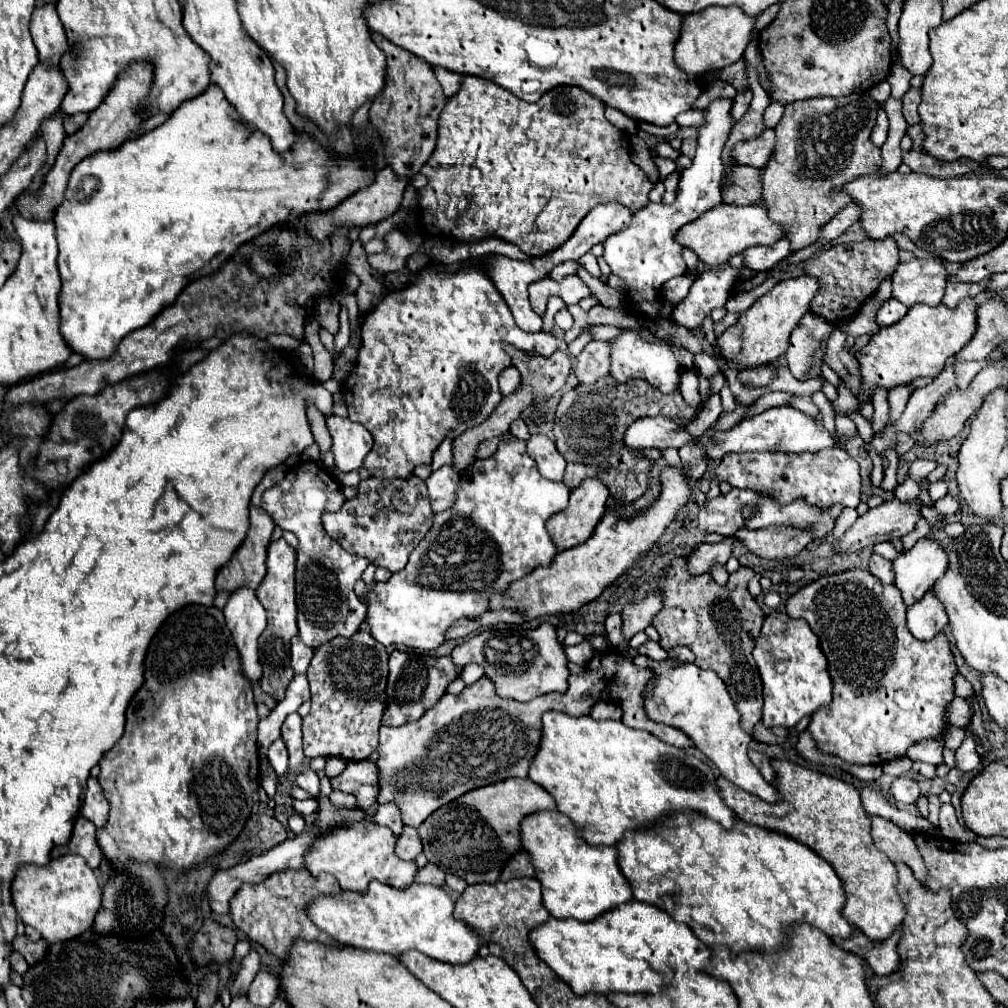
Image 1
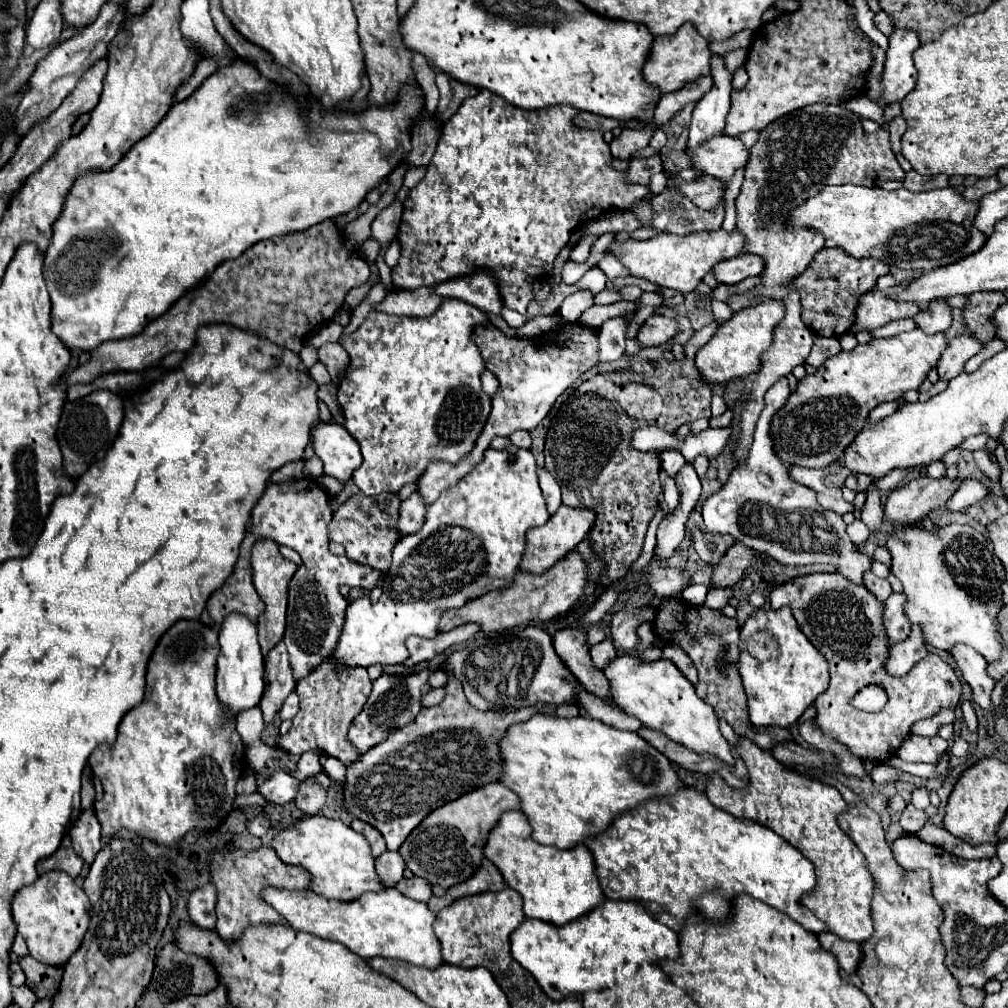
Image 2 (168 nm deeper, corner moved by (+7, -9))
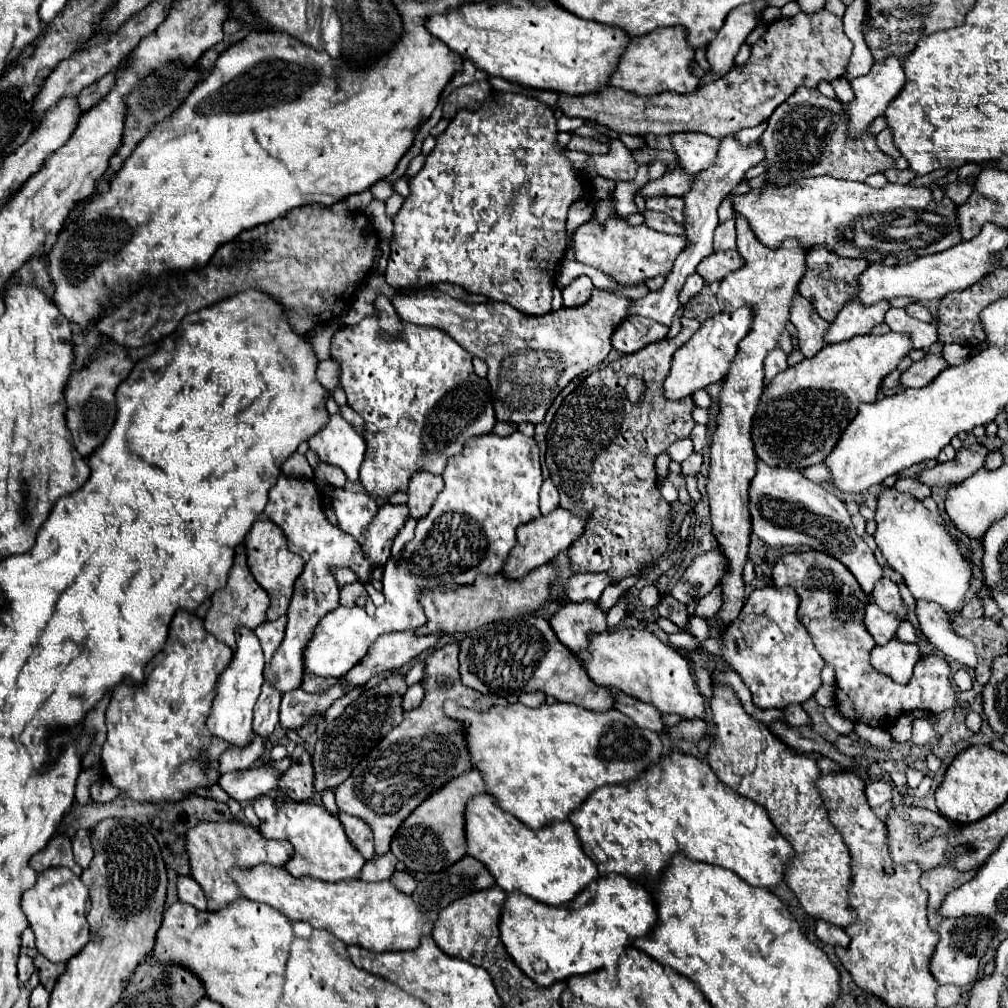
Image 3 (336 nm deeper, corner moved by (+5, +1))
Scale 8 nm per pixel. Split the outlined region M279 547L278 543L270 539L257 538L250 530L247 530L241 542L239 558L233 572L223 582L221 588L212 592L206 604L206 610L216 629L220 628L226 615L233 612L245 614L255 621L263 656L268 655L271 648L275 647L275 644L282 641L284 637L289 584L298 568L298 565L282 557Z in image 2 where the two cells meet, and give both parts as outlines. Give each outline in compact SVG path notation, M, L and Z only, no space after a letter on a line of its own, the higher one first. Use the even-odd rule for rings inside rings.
M247 530L240 546L238 561L230 577L223 582L222 587L212 592L207 600L206 610L214 622L216 629L220 628L226 615L233 612L245 614L252 621L265 609L261 597L257 593L252 580L252 549L258 538Z
M258 538L252 549L251 565L253 586L265 609L260 613L256 621L258 627L258 642L263 656L269 654L275 644L282 641L286 629L286 611L288 606L288 590L293 574L297 571L298 565L289 559L282 557L279 552L280 545L270 539Z

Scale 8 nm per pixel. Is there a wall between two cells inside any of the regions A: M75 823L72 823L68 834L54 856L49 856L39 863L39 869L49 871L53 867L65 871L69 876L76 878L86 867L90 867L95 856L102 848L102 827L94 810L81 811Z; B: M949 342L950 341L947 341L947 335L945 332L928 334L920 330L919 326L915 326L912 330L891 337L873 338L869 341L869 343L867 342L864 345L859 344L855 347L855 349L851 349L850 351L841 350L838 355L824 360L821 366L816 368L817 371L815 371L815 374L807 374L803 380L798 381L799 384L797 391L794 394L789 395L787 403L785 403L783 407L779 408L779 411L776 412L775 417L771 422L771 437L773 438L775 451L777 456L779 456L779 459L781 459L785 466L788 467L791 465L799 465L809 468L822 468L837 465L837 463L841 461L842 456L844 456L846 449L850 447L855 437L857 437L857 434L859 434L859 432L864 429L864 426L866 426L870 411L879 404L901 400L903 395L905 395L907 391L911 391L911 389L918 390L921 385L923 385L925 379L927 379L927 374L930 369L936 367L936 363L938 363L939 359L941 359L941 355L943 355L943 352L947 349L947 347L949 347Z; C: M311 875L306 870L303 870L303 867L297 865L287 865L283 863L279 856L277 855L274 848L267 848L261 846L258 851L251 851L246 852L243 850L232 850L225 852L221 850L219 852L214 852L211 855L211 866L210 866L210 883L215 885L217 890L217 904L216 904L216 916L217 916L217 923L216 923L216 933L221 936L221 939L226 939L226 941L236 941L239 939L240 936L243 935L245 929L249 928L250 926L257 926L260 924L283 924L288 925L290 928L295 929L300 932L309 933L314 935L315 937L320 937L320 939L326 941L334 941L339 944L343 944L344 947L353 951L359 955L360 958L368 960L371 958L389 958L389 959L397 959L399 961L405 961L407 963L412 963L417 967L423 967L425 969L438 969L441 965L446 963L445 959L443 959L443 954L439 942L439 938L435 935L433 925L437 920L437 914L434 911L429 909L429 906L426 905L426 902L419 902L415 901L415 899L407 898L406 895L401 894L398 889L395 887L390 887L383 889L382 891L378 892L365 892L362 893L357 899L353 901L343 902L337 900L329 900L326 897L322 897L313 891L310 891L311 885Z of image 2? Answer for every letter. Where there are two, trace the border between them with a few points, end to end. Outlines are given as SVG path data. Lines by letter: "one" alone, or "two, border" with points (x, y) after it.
A: two, border (68, 834), (71, 840), (71, 847), (86, 866)
B: one
C: two, border (309, 890), (290, 890), (267, 886), (261, 892), (262, 898), (289, 925)

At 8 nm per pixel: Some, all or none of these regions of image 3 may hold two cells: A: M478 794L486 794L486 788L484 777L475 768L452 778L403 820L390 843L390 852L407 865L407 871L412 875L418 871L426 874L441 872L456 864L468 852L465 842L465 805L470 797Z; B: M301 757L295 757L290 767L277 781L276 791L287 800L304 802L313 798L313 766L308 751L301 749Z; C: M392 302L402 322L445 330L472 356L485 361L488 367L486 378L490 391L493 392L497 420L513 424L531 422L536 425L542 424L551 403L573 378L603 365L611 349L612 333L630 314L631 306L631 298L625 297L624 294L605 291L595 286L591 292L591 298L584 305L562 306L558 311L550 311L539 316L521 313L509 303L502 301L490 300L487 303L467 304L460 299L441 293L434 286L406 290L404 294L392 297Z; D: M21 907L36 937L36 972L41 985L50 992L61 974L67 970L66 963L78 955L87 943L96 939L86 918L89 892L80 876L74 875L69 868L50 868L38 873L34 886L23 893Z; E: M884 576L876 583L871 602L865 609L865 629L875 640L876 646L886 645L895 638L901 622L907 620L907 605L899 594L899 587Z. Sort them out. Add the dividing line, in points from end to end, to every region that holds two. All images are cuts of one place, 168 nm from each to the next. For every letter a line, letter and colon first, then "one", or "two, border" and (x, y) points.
A: one
B: one
C: one
D: two, border (38, 954), (42, 954), (53, 962), (65, 963)
E: two, border (871, 602), (875, 603), (882, 610), (890, 612), (901, 621)

